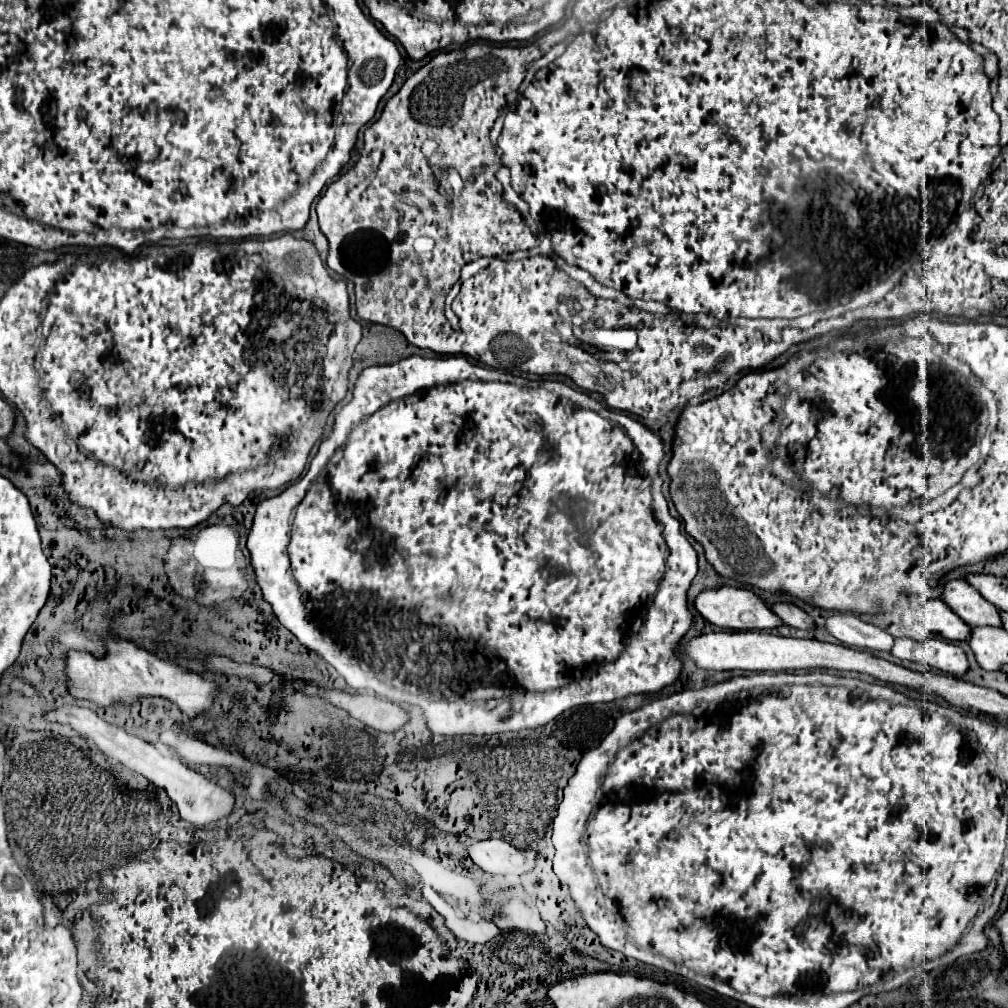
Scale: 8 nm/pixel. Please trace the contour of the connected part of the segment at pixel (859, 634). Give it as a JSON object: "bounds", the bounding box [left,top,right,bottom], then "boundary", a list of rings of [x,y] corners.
{"bounds":[825,614,893,650],"boundary":[[[833,614],[825,620],[825,628],[845,646],[863,650],[891,650],[893,636],[885,630],[863,622],[857,614]]]}

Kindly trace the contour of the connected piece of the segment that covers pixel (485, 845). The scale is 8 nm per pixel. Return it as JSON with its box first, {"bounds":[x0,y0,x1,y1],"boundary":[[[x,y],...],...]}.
{"bounds":[469,840,535,876],"boundary":[[[479,840],[469,846],[471,860],[489,874],[521,876],[535,866],[533,850],[517,850],[505,840]]]}

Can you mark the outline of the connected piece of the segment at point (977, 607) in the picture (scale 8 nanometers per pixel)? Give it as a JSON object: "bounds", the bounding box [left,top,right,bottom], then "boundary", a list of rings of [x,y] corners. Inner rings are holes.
{"bounds":[941,580,1001,626],"boundary":[[[949,580],[943,586],[941,600],[965,622],[971,626],[1001,626],[997,608],[989,604],[973,586],[965,580]]]}

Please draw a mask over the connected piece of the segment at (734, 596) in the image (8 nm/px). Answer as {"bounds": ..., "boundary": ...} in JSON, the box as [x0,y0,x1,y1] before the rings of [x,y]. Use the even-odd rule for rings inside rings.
{"bounds":[695,586,783,630],"boundary":[[[717,586],[717,588],[707,588],[701,590],[701,594],[695,600],[697,612],[709,620],[711,624],[719,628],[733,628],[733,630],[763,630],[763,628],[775,628],[783,624],[765,604],[763,598],[759,598],[755,592],[747,588],[733,588],[733,586]]]}

